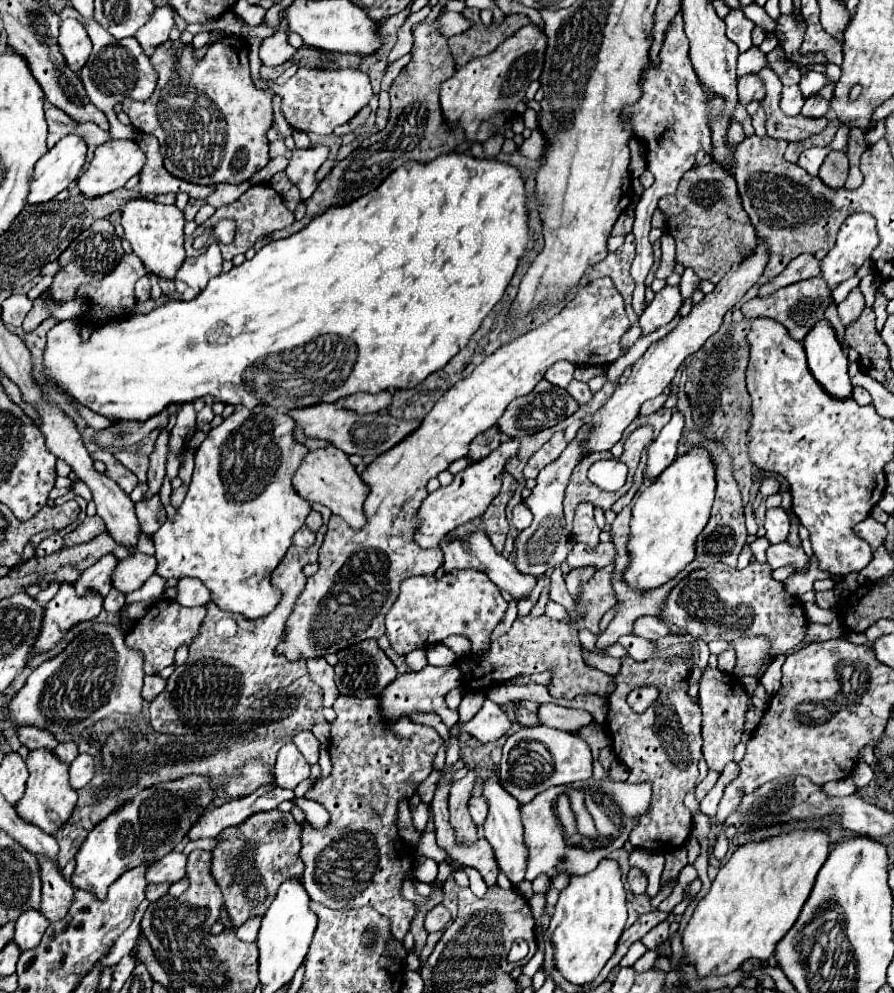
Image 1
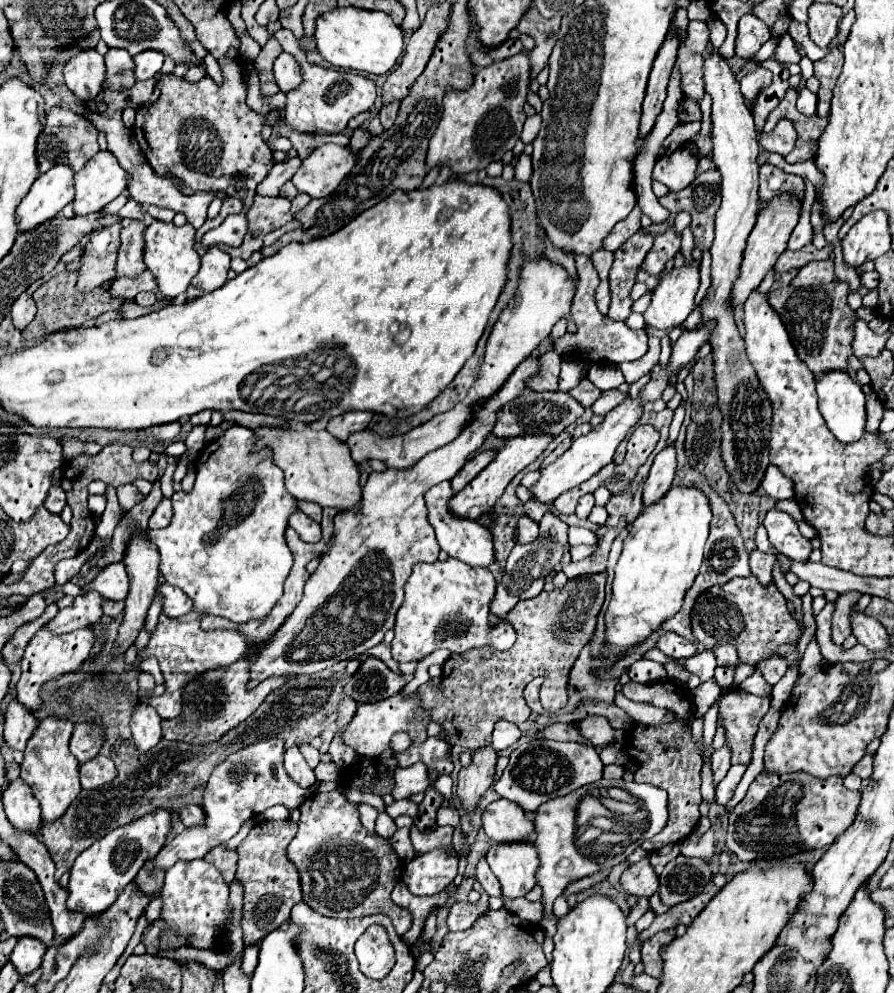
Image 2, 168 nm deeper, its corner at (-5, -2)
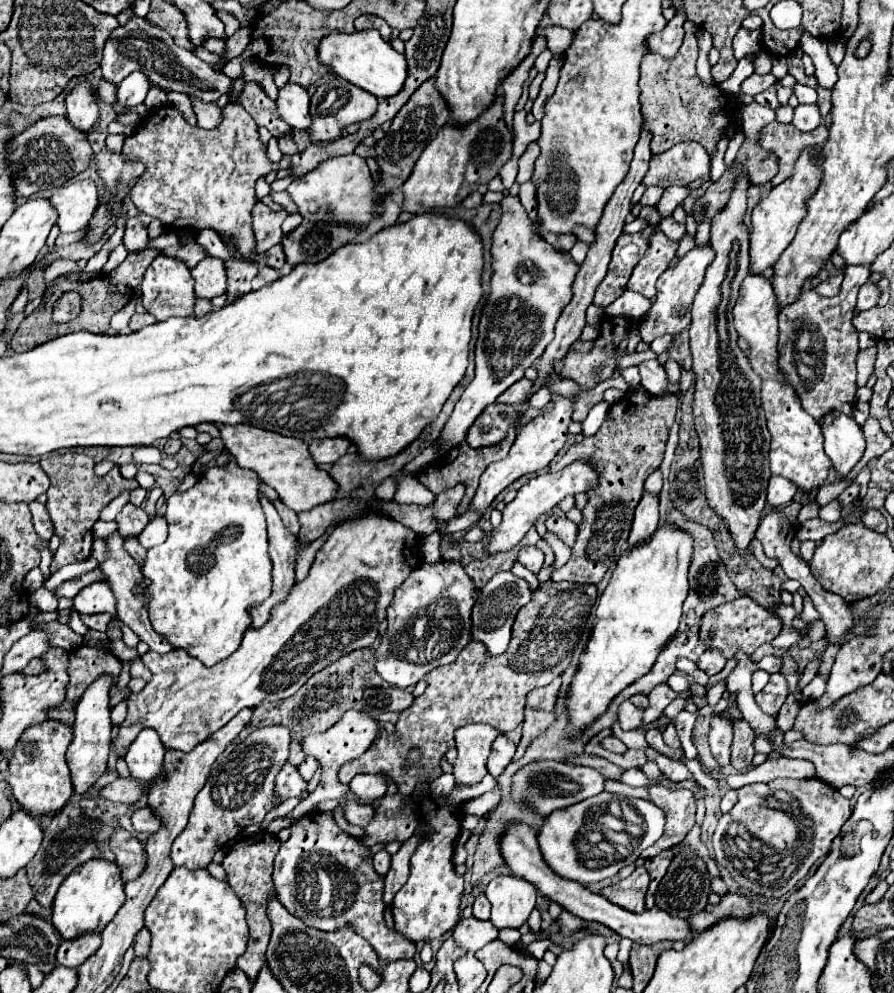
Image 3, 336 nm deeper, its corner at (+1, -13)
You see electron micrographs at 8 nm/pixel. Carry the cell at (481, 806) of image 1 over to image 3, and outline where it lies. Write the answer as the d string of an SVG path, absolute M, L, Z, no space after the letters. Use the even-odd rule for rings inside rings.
M509 821L505 823L505 831L501 833L499 837L499 851L501 851L501 857L505 861L505 865L513 871L513 875L521 877L521 879L527 879L529 883L533 883L537 887L537 891L547 897L549 901L555 901L559 903L565 911L581 917L581 919L587 919L587 921L597 921L597 923L603 923L607 925L609 929L617 931L621 937L629 937L633 939L635 943L641 943L641 945L653 945L657 941L691 941L693 935L689 931L689 925L685 923L685 919L677 919L677 917L671 917L669 913L665 913L663 909L659 907L653 907L653 909L645 909L643 913L631 913L615 903L611 903L609 899L605 899L603 895L599 893L593 893L589 891L587 887L575 883L575 881L567 881L567 879L559 879L549 867L547 863L543 861L541 853L539 853L539 845L537 845L537 839L535 839L535 831L521 823L521 821Z

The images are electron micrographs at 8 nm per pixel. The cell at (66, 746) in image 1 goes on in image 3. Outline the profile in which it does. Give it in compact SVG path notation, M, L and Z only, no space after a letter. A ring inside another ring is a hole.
M99 675L95 683L87 687L81 701L75 707L75 723L73 723L73 741L67 749L67 765L71 769L71 781L75 793L85 793L107 769L109 755L109 739L111 739L111 709L109 709L109 689L111 677Z

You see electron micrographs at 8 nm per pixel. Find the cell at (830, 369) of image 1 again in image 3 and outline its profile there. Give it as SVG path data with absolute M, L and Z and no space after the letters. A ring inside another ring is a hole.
M831 411L821 419L825 453L839 475L847 475L865 451L865 437L853 417Z

